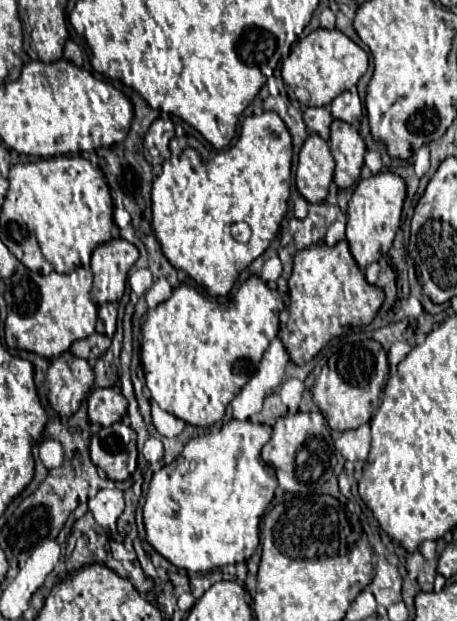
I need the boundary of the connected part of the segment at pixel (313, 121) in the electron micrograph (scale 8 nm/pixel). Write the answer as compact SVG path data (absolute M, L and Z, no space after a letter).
M307 108L303 112L303 118L309 132L315 132L323 140L329 140L329 126L333 122L333 116L327 108Z

